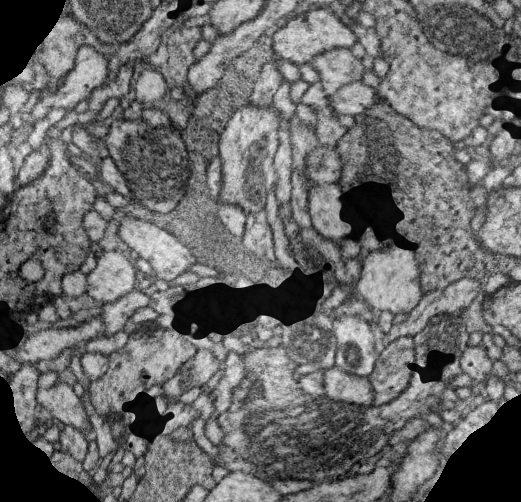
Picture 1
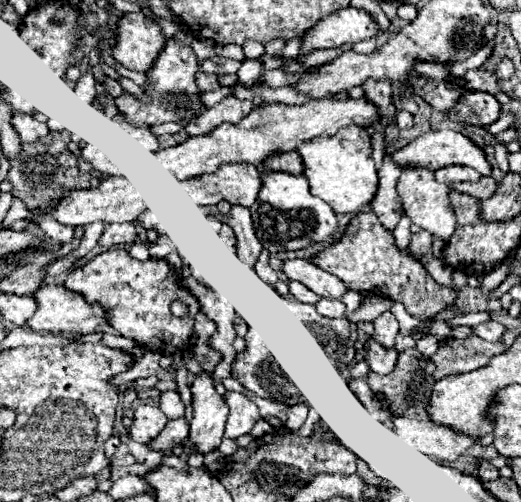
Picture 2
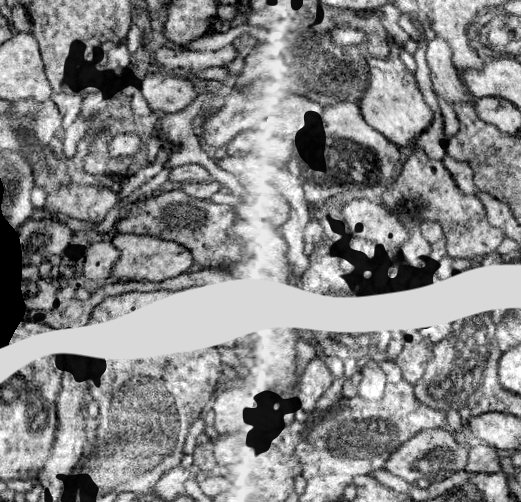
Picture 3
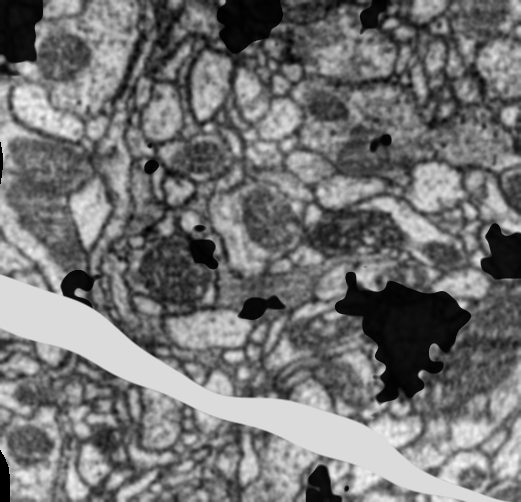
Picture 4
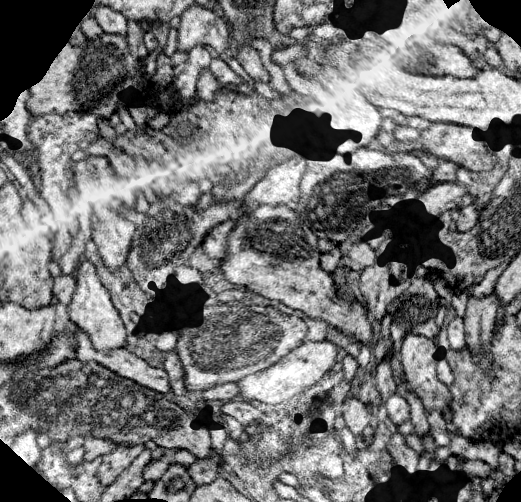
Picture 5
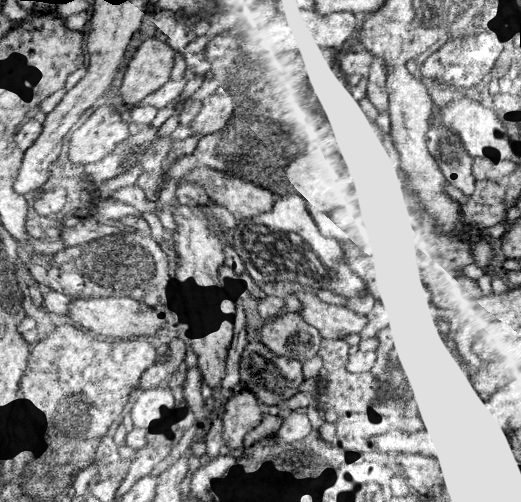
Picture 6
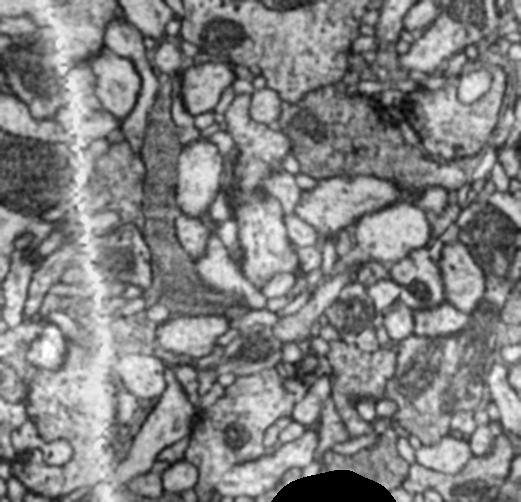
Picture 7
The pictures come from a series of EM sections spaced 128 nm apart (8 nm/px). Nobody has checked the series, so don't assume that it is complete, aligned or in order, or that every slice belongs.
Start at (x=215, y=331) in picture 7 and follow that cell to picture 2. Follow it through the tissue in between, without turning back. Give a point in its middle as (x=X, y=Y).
(x=58, y=311)

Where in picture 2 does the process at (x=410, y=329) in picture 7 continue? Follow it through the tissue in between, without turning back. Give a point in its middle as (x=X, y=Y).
(x=381, y=362)

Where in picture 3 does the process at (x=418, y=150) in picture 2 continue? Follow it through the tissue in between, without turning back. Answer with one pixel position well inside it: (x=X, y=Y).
(x=505, y=78)

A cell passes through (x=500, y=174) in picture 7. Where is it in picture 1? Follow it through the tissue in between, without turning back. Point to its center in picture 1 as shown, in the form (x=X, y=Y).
(x=493, y=351)

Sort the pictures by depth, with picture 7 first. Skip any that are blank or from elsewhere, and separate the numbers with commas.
7, 1, 4, 5, 6, 3, 2

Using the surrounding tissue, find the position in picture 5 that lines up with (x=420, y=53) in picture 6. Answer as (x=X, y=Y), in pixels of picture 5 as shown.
(x=270, y=30)

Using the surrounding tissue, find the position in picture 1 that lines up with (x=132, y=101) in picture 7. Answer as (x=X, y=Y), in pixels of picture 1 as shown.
(x=246, y=17)

